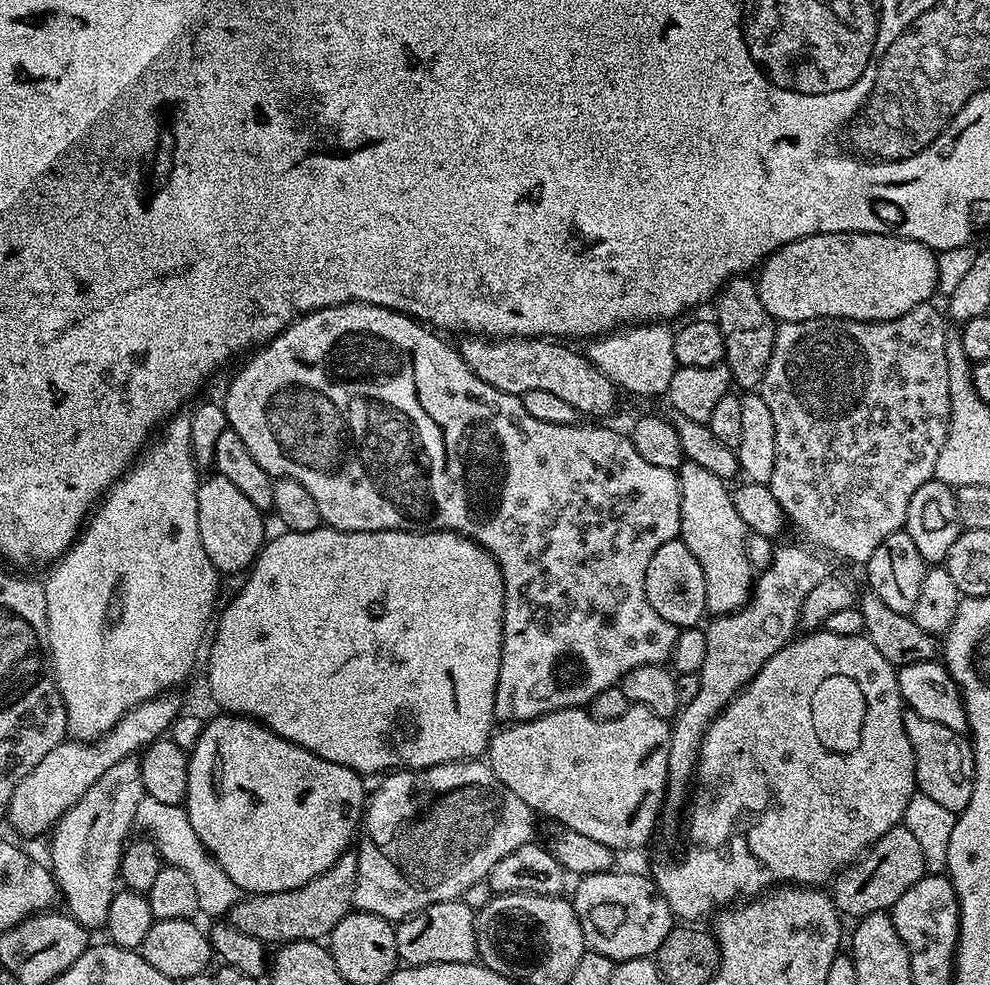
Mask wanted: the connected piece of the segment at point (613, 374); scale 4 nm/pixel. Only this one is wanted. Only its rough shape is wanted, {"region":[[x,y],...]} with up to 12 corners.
{"region":[[633,324],[595,337],[590,363],[621,393],[663,397],[675,331]]}

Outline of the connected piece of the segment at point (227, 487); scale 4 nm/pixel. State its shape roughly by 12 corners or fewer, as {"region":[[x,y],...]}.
{"region":[[218,474],[201,479],[198,534],[217,572],[251,569],[266,516]]}

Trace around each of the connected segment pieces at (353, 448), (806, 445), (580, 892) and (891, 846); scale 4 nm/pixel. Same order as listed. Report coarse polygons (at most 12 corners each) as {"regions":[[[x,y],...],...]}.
{"regions":[[[339,304],[222,398],[329,528],[456,532],[504,583],[496,720],[676,625],[680,478]],[[946,316],[776,329],[768,488],[867,565],[936,475]],[[583,876],[585,945],[615,963],[655,955],[676,926],[651,877]],[[892,828],[837,872],[841,917],[888,912],[926,875],[922,846]]]}

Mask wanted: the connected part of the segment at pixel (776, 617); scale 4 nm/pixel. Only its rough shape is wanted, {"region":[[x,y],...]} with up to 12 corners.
{"region":[[775,549],[752,595],[704,628],[698,694],[671,721],[672,836],[724,707],[797,633],[828,564]]}

